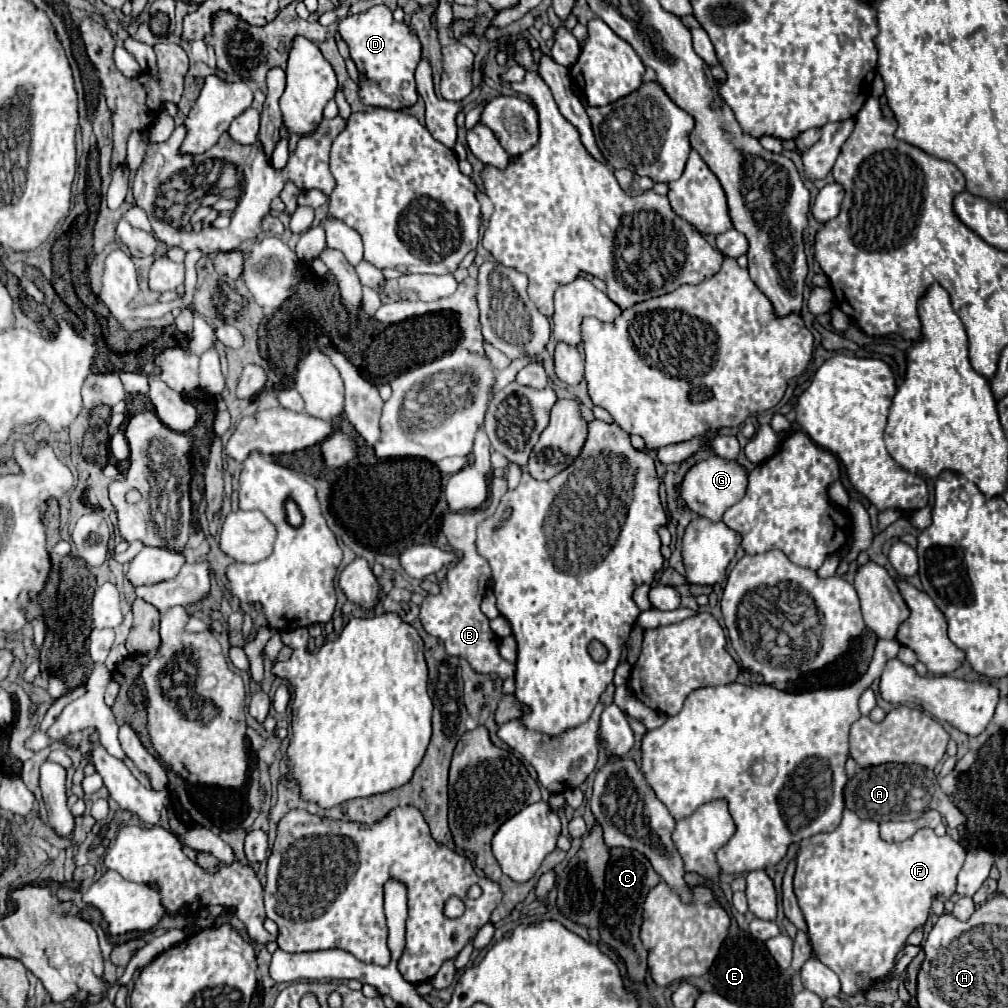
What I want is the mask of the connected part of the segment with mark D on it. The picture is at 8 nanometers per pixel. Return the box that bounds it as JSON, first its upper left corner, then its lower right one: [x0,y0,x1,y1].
[338,6,422,110]

